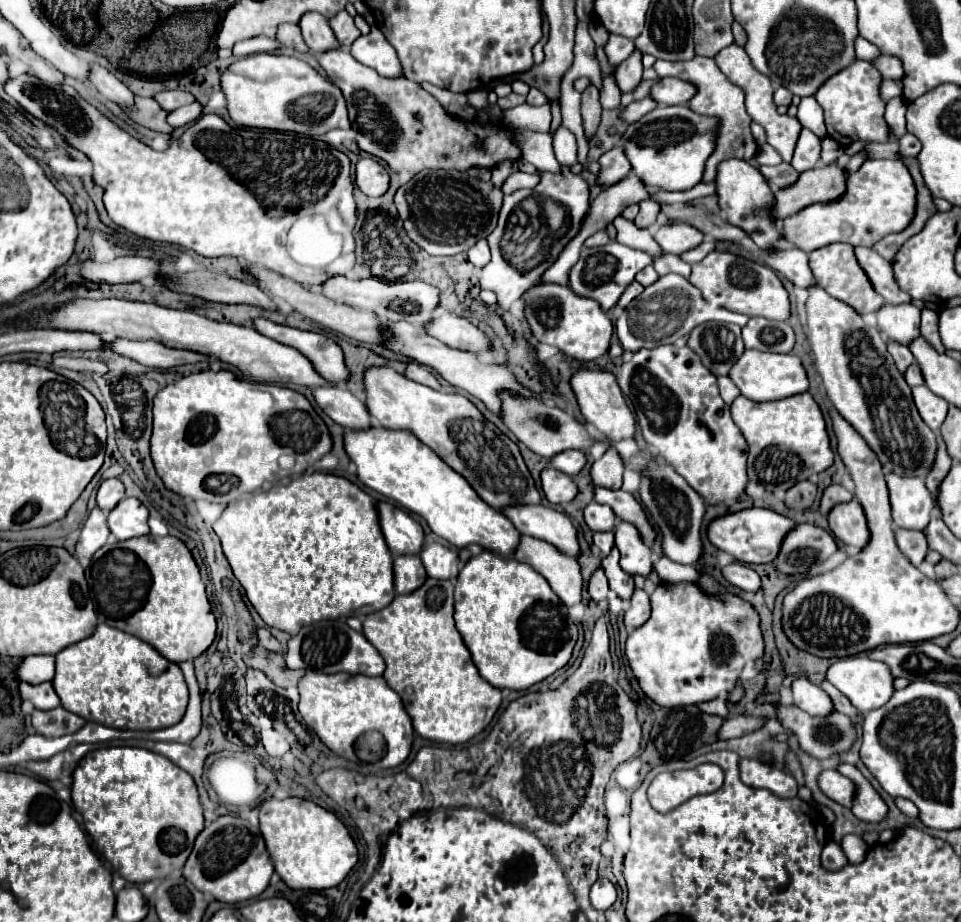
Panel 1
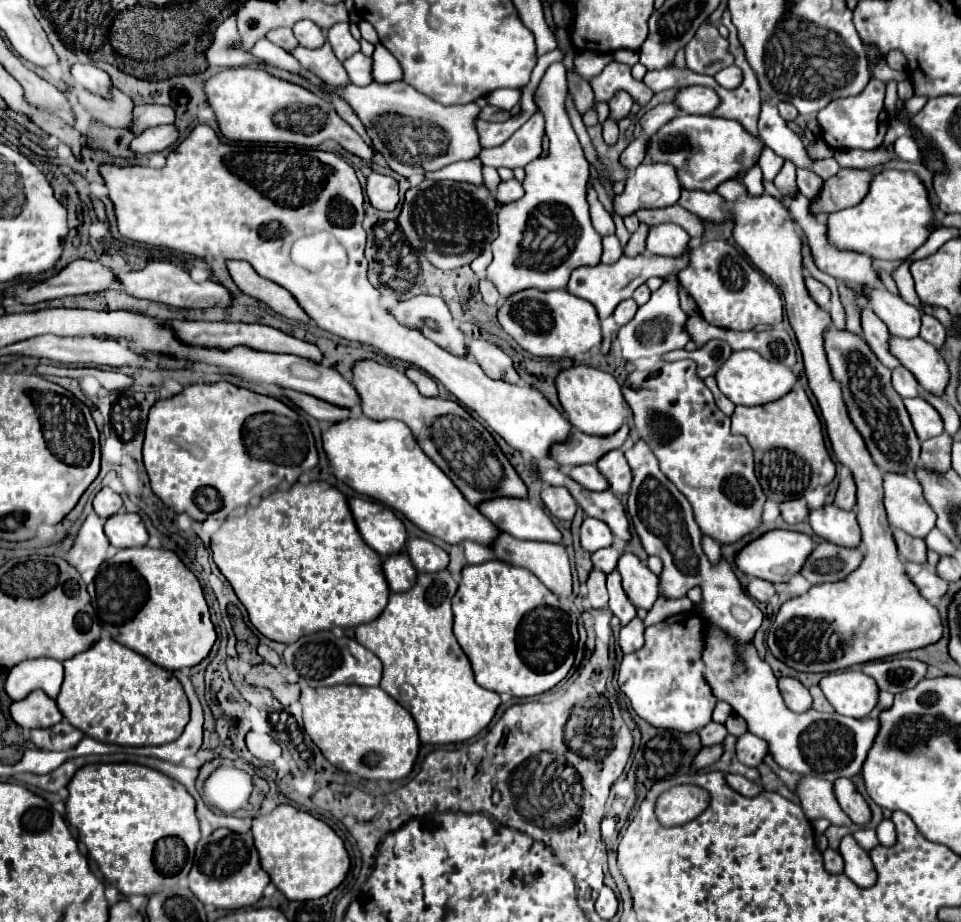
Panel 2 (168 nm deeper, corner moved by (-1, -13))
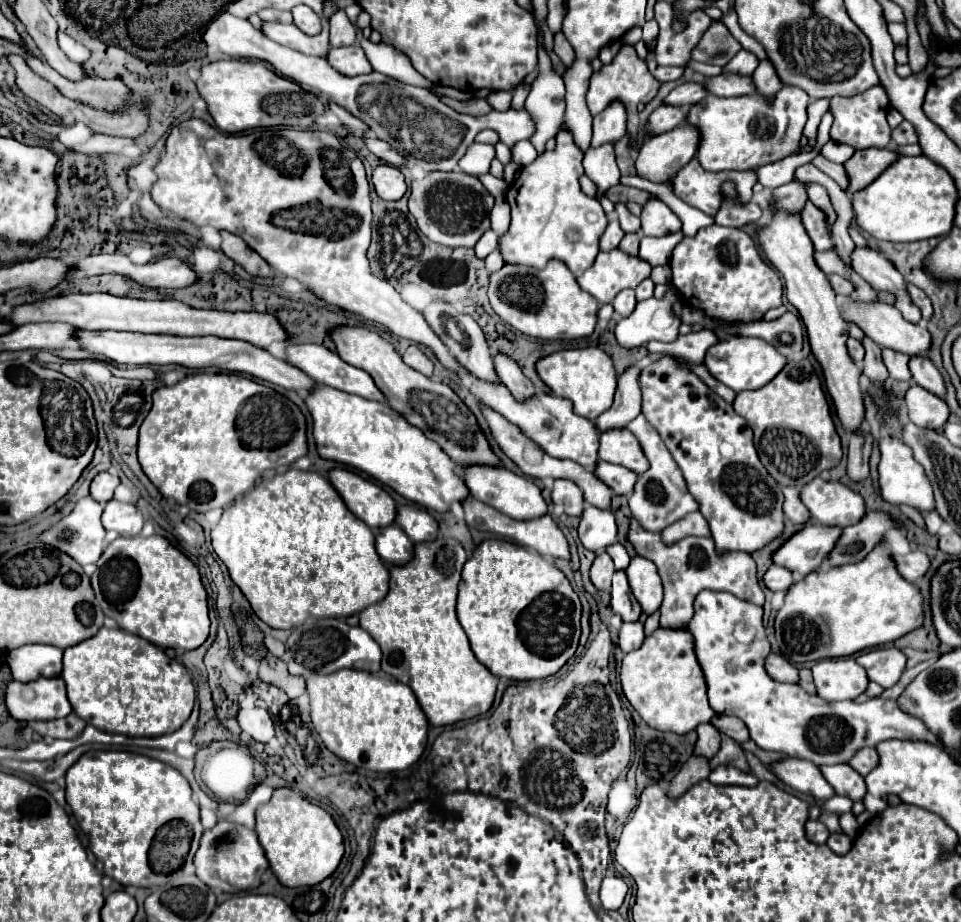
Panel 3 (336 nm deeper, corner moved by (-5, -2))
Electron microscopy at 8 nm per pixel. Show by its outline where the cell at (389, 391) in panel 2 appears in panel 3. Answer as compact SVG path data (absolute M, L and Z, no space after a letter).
M337 326L329 332L335 342L337 354L351 366L357 366L371 374L379 390L387 396L387 402L393 410L397 410L411 426L419 428L427 438L435 440L443 452L457 462L457 466L465 464L499 464L497 456L491 452L485 434L481 432L475 416L467 410L467 406L459 400L459 396L445 384L433 382L421 372L403 364L401 356L395 348L381 338L377 332L363 326Z

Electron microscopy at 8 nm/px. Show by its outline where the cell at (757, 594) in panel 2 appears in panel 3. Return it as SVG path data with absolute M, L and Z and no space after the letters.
M771 566L767 572L765 572L765 586L773 592L777 590L787 590L789 586L793 584L793 576L791 576L791 570L783 568L783 566Z

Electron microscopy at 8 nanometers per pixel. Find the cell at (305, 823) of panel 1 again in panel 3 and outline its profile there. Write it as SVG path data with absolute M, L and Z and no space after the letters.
M277 788L267 804L257 808L255 832L269 860L269 868L283 886L315 886L329 878L343 858L343 836L333 818L305 800L297 790Z

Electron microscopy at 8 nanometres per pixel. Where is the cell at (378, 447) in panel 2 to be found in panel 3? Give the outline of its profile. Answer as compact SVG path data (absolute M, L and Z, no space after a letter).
M317 384L305 396L305 404L313 416L313 438L321 458L363 470L423 508L445 512L453 500L467 496L457 464L389 404L371 402L323 384Z

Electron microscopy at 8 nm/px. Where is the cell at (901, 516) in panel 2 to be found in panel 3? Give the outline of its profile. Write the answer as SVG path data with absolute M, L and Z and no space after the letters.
M881 436L879 438L879 452L881 460L877 466L879 472L879 494L883 500L891 504L909 504L917 510L933 510L935 500L933 500L933 490L927 480L927 474L923 472L923 466L913 458L911 448L897 438L891 436Z

